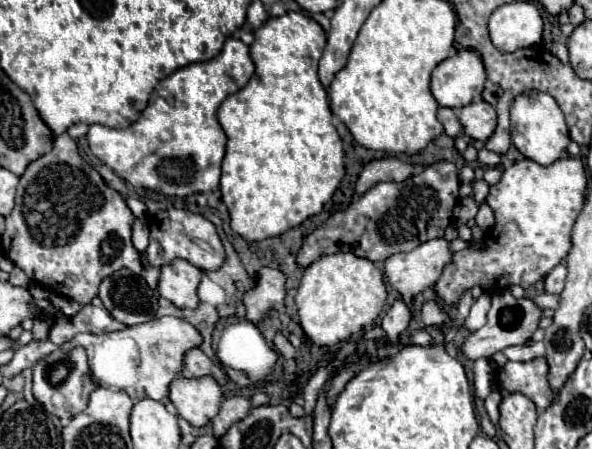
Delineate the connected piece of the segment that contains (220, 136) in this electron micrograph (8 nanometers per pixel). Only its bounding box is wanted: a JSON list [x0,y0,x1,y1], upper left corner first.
[86,38,254,196]

